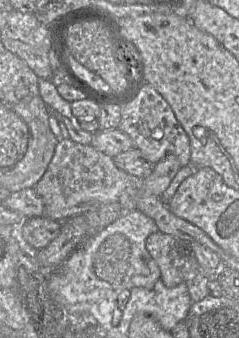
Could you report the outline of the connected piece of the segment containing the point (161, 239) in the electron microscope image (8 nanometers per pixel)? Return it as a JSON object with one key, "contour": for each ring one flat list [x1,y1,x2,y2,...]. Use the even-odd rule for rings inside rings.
{"contour":[[160,231,146,240,146,249,159,266,160,279,167,288,186,283,203,273,187,242]]}

